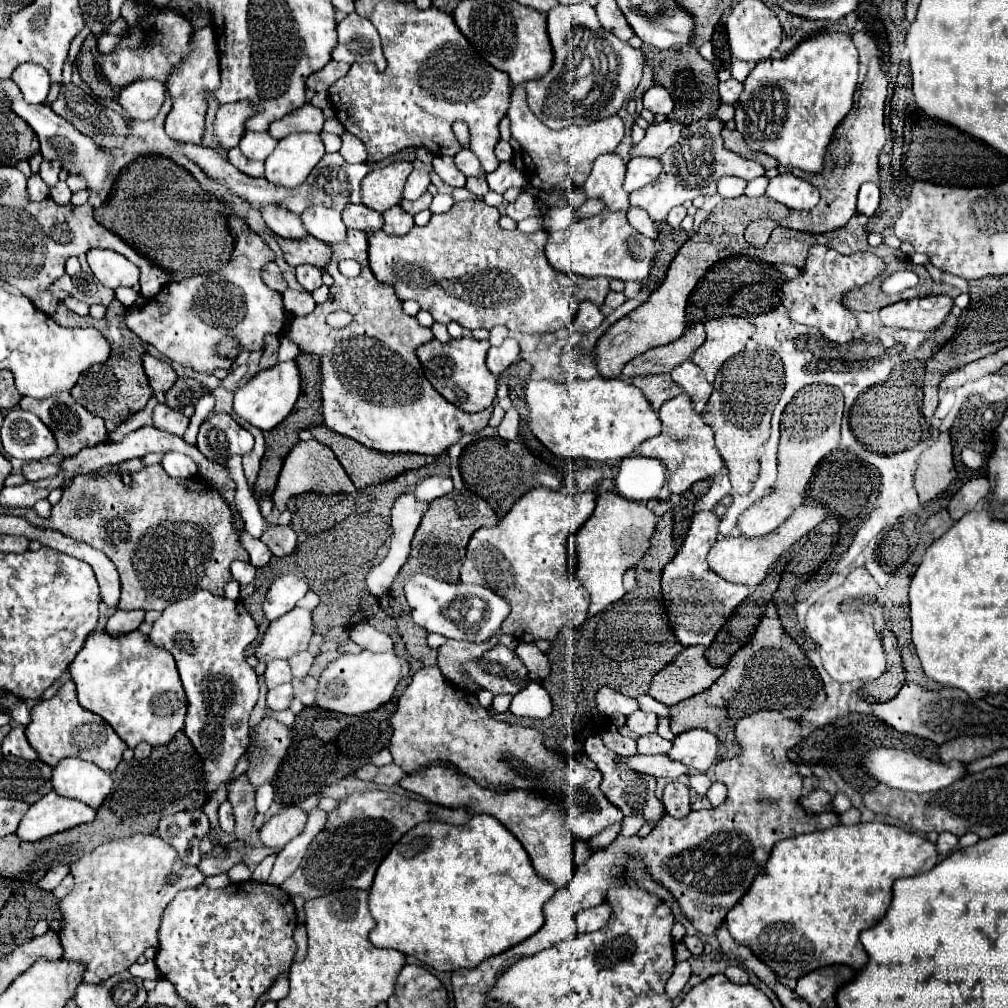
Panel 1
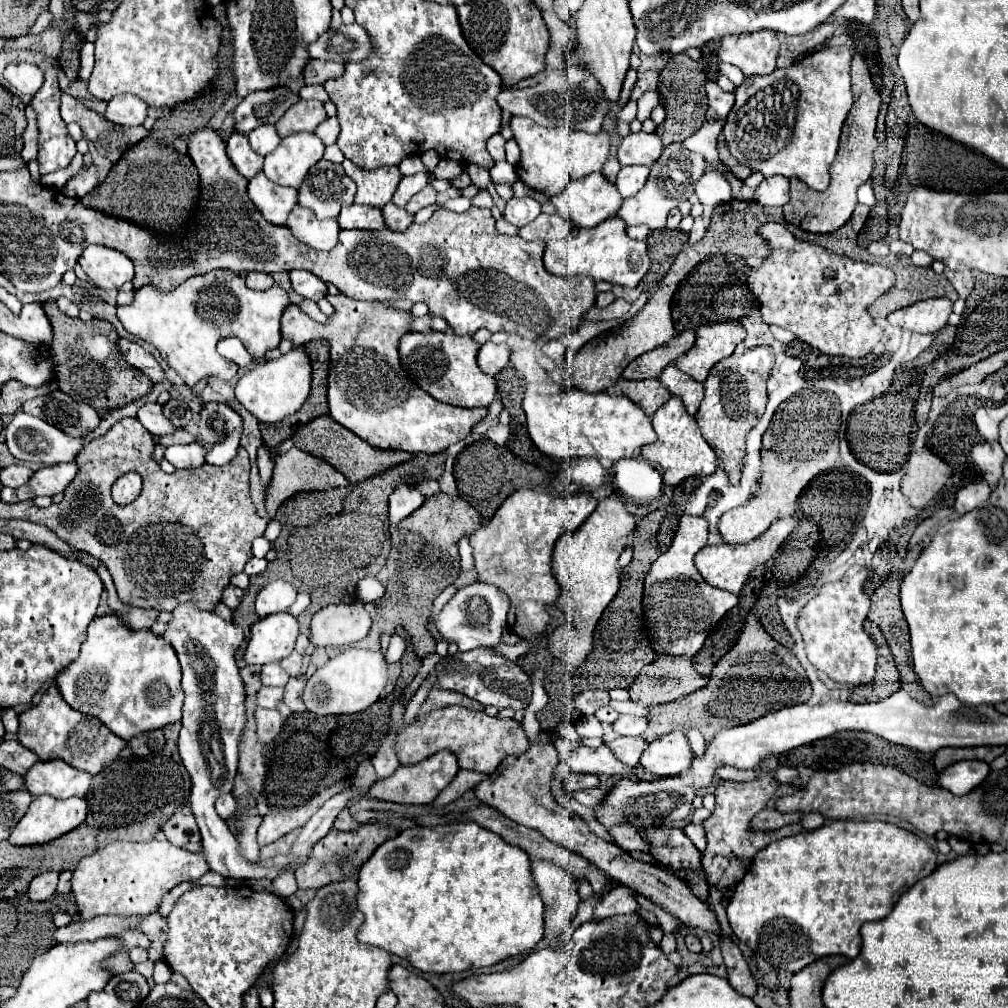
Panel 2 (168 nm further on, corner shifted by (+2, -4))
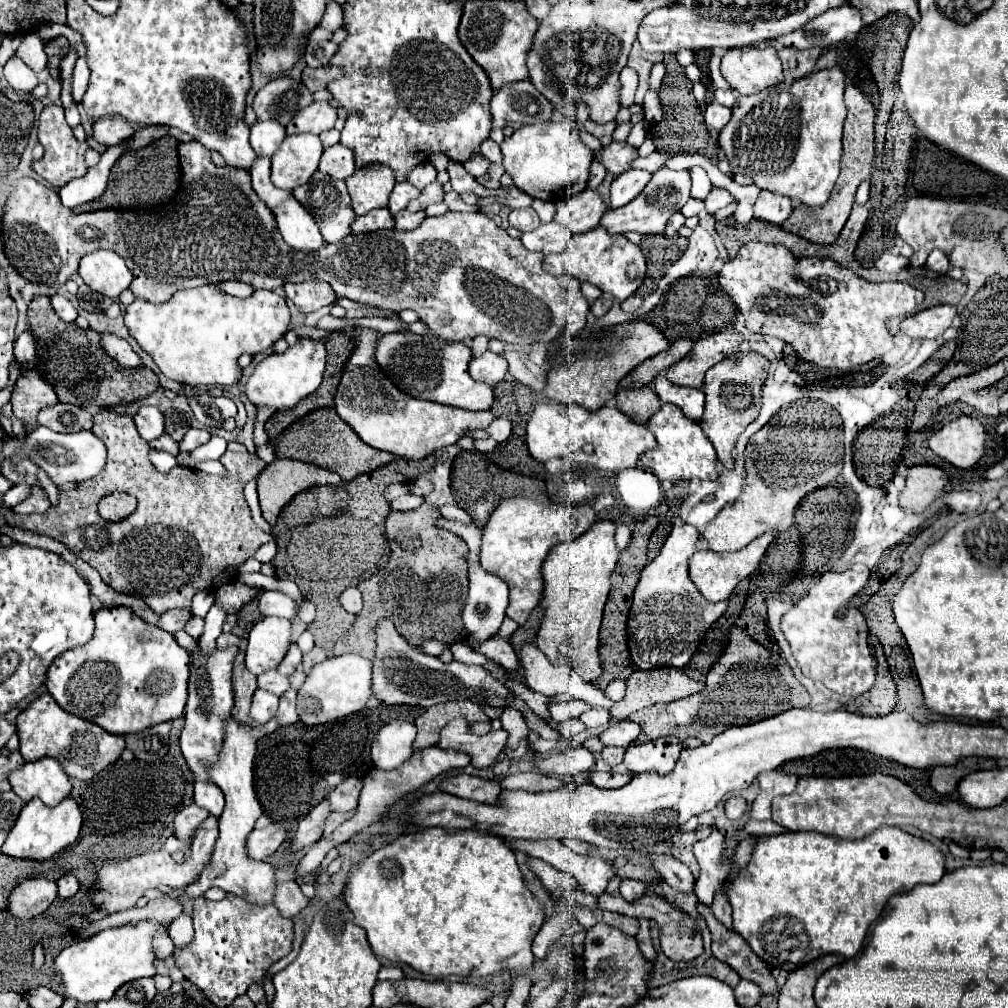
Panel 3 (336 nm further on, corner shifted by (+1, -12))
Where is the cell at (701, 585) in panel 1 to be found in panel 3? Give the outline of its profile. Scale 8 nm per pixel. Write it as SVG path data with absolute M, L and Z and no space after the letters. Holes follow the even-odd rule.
M676 526L664 542L660 554L640 574L640 582L634 590L632 610L628 616L628 638L636 668L684 668L702 642L706 630L728 608L728 602L708 602L688 576L688 558L696 552L698 540L700 534L694 526Z

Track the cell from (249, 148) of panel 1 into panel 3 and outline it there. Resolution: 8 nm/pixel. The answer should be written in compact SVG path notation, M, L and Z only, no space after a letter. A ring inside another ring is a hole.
M256 122L250 132L250 144L254 152L266 158L274 156L284 138L286 138L284 126L278 126L278 122Z

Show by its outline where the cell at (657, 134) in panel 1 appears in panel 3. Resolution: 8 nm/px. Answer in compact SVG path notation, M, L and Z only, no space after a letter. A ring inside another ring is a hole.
M612 142L610 146L602 148L602 162L608 172L614 176L632 168L632 162L638 158L638 148L630 146L628 142Z

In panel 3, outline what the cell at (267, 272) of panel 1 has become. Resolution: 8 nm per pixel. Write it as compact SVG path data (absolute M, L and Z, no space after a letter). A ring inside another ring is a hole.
M220 282L218 286L220 286L226 294L230 294L230 296L240 296L240 298L248 298L248 296L254 292L254 288L248 286L246 282Z

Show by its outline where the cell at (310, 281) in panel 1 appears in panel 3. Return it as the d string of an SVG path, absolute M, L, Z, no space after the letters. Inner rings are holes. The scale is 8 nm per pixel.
M308 280L302 284L286 284L284 286L286 296L302 310L302 312L314 312L322 306L330 306L336 302L336 294L330 284L322 280Z

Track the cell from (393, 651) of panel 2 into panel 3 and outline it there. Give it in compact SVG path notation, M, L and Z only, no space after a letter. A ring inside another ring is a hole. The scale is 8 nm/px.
M427 640L418 646L418 649L424 653L438 657L446 647L445 644L442 644L437 640Z

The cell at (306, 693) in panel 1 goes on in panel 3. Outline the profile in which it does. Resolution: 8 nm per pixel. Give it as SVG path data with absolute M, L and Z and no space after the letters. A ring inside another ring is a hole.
M288 690L286 694L280 696L280 708L276 712L276 718L280 720L282 726L298 722L298 712L296 712L296 690Z

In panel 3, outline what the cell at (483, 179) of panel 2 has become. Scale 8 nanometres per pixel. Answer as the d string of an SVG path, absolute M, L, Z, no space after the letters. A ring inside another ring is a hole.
M478 154L478 158L472 158L470 162L464 162L466 172L472 174L474 178L482 178L488 172L488 166L490 166L490 162L486 162L486 158L482 158L480 154Z

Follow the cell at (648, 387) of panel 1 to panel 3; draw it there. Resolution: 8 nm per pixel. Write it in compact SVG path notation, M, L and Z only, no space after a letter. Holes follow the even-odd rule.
M642 386L638 390L620 388L616 400L618 408L638 424L646 424L662 406L662 400L650 386Z

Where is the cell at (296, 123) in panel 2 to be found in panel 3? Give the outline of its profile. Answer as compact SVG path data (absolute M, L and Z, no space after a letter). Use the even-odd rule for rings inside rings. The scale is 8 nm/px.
M312 102L310 106L302 108L286 126L286 134L300 134L300 132L310 132L310 134L320 134L324 130L334 128L336 122L336 108L332 108L328 102Z

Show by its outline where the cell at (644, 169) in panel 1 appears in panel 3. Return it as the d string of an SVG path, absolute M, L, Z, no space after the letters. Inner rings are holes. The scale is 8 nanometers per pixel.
M628 170L620 176L614 178L612 188L610 188L610 206L620 208L632 202L650 182L652 174L646 170Z

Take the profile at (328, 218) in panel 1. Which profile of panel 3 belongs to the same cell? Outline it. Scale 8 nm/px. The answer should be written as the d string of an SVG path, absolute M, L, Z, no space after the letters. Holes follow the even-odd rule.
M290 198L290 202L284 202L282 206L278 206L276 224L286 244L290 244L294 250L318 252L326 244L318 230L318 224L300 206L296 198Z

